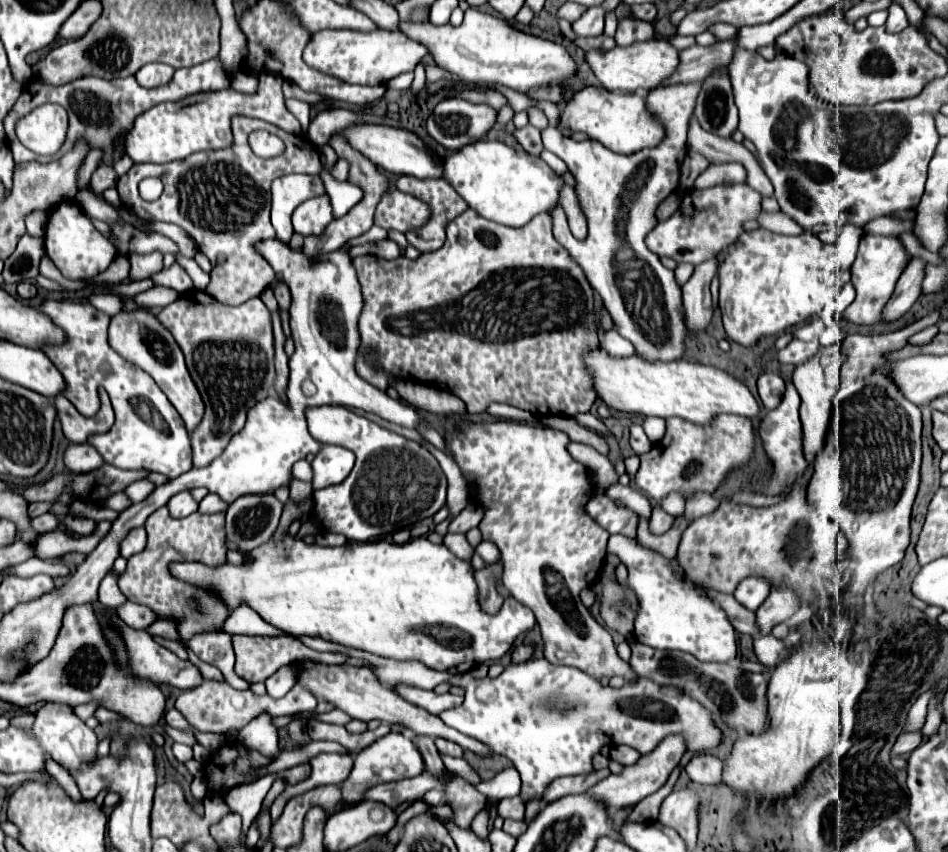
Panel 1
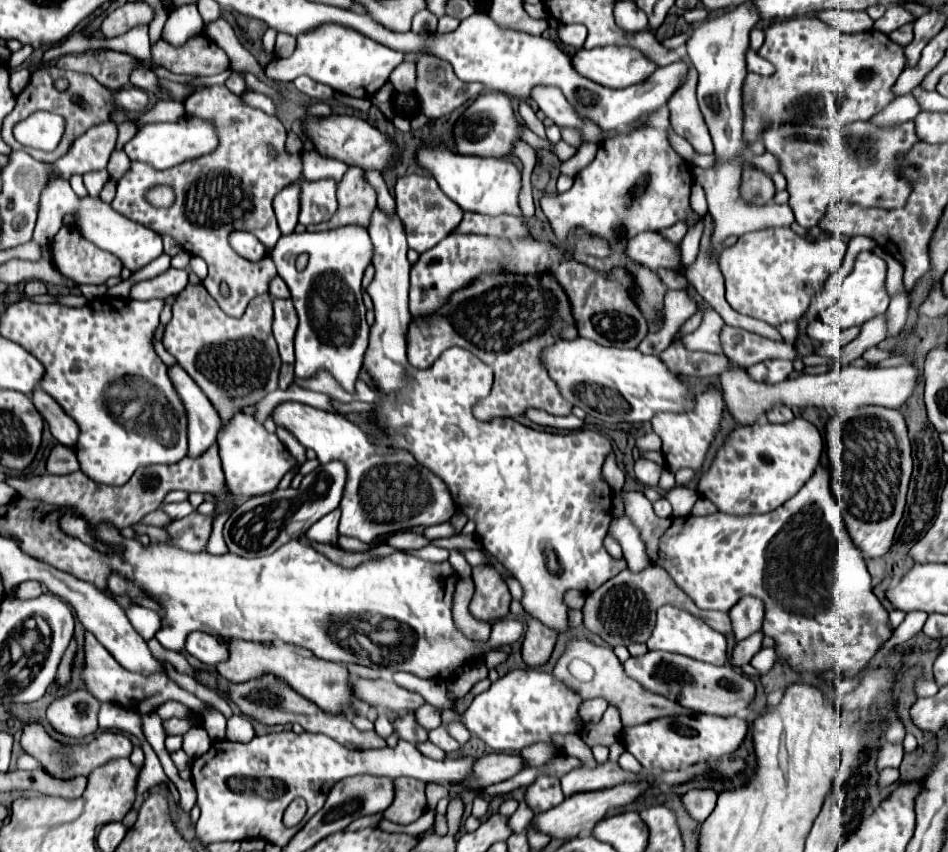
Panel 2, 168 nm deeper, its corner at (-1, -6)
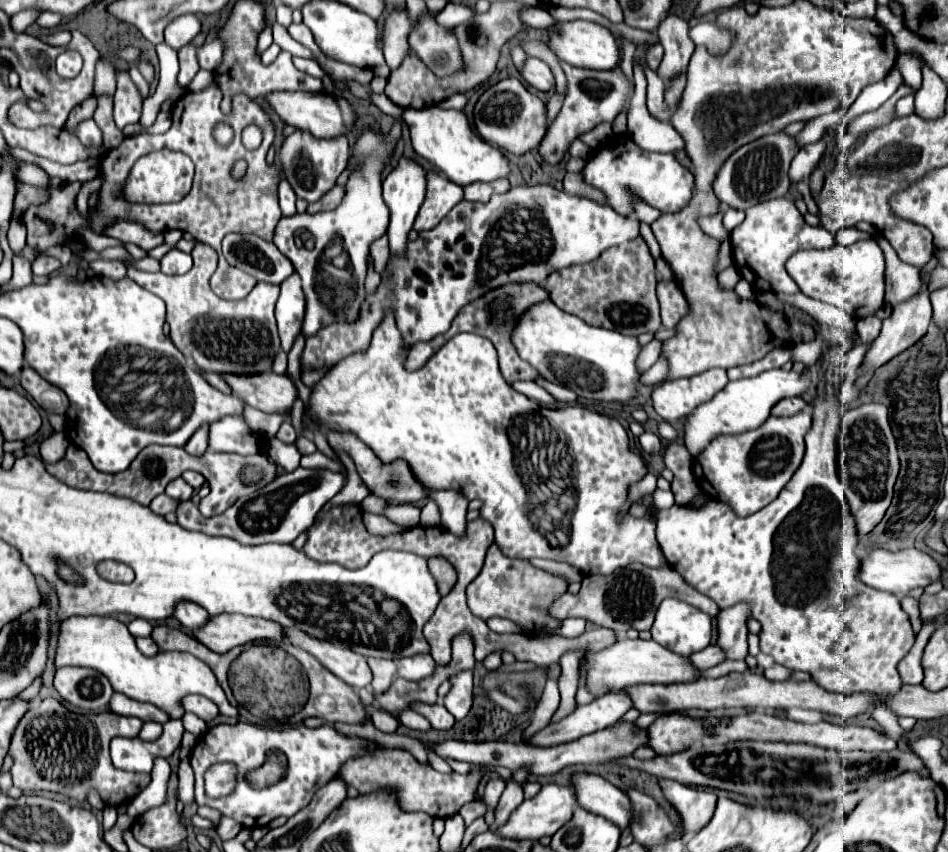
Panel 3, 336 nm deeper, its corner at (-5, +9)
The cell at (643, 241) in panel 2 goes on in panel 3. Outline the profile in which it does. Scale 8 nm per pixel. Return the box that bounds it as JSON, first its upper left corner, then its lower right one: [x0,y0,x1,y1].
[301,184,639,370]

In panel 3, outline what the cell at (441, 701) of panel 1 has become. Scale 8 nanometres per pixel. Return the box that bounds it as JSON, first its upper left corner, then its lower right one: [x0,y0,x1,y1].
[283,628,373,688]

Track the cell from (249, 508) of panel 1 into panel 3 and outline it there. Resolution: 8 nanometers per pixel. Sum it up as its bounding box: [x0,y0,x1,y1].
[177,468,345,544]

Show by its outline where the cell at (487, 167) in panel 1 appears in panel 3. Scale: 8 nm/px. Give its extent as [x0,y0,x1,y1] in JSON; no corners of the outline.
[403,106,509,186]

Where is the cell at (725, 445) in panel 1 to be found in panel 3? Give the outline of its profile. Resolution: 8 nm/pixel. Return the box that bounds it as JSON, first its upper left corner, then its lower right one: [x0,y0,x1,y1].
[653,368,727,422]

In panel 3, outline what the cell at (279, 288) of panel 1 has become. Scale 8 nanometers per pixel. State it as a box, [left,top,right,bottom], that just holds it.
[223,234,295,284]

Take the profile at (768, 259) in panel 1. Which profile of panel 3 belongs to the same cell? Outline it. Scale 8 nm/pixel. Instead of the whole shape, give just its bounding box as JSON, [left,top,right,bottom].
[731,198,837,292]

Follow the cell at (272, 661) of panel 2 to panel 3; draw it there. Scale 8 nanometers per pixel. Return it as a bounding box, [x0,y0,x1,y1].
[193,614,283,652]

